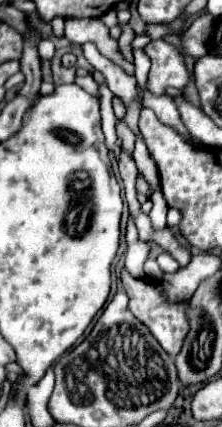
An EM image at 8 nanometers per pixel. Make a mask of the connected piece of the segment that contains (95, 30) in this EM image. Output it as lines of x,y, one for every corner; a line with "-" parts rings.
67,18
65,20
65,38
71,44
93,42
103,56
107,56
119,68
123,68
129,76
133,76
135,66
121,56
121,52
117,50
119,48
117,40
111,38
109,28
99,18

